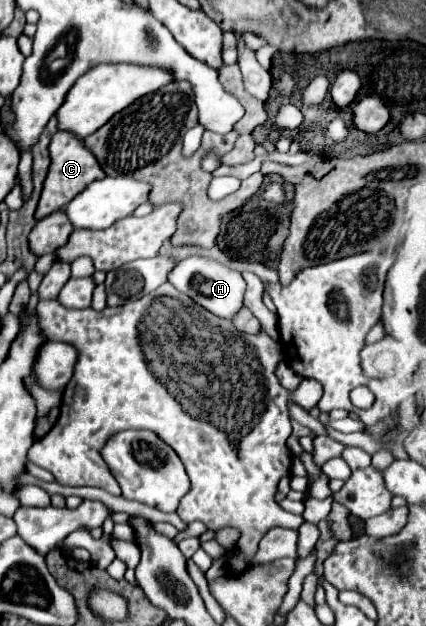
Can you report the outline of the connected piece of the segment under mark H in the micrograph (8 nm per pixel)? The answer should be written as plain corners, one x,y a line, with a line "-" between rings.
191,256
191,258
183,260
181,264
177,264
171,270
169,282
175,288
179,288
179,292
185,292
197,304
201,304
205,310
213,312
219,318
233,320
235,314
243,308
243,294
245,294
245,280
243,280
243,276
237,270
231,270
231,268
211,260
211,258

